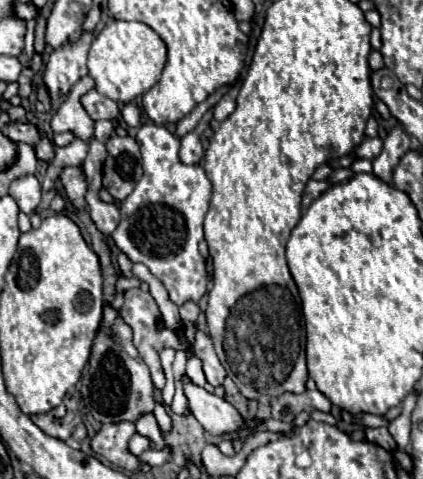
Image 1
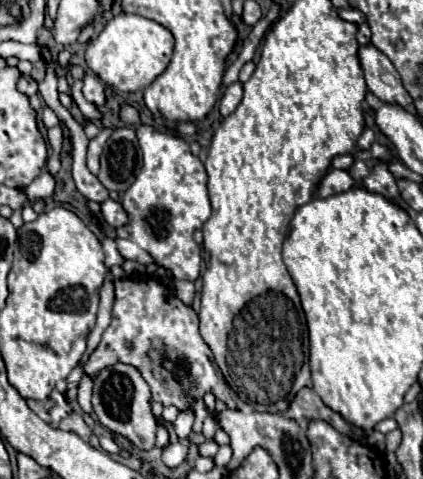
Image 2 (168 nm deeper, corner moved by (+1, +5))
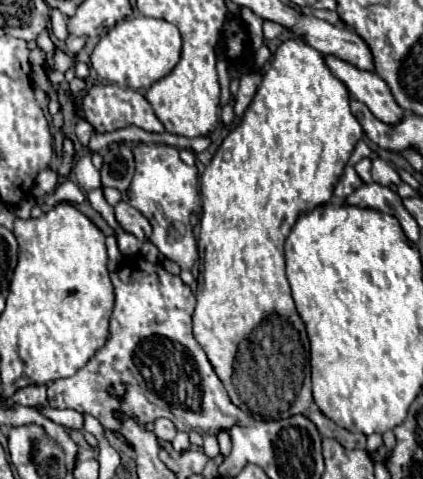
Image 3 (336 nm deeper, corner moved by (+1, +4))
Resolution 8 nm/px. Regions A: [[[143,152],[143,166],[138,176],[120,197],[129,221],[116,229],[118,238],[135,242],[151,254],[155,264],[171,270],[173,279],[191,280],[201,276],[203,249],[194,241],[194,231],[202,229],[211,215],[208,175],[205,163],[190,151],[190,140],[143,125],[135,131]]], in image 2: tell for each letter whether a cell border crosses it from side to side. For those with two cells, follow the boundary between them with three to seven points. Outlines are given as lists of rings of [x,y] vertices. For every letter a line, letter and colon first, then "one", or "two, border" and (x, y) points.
A: one

